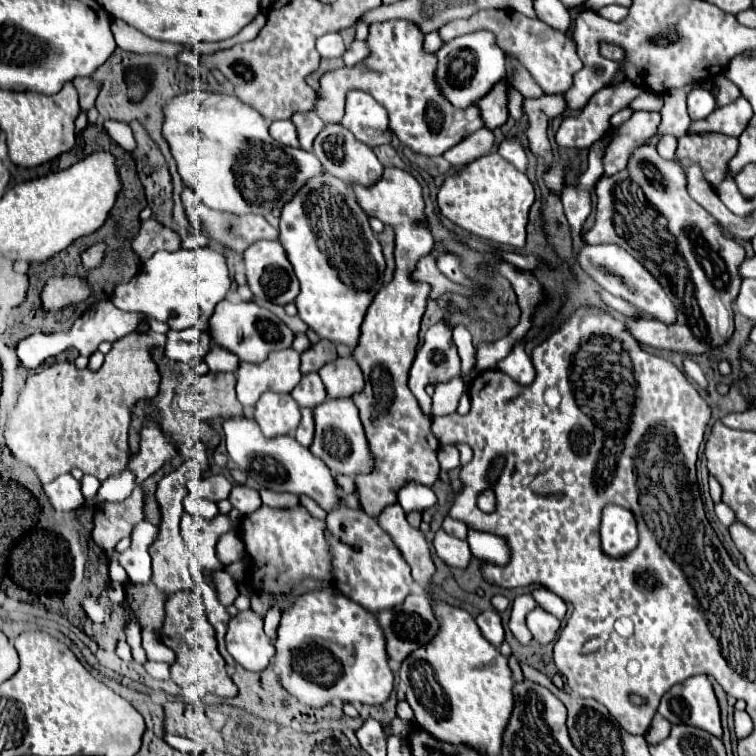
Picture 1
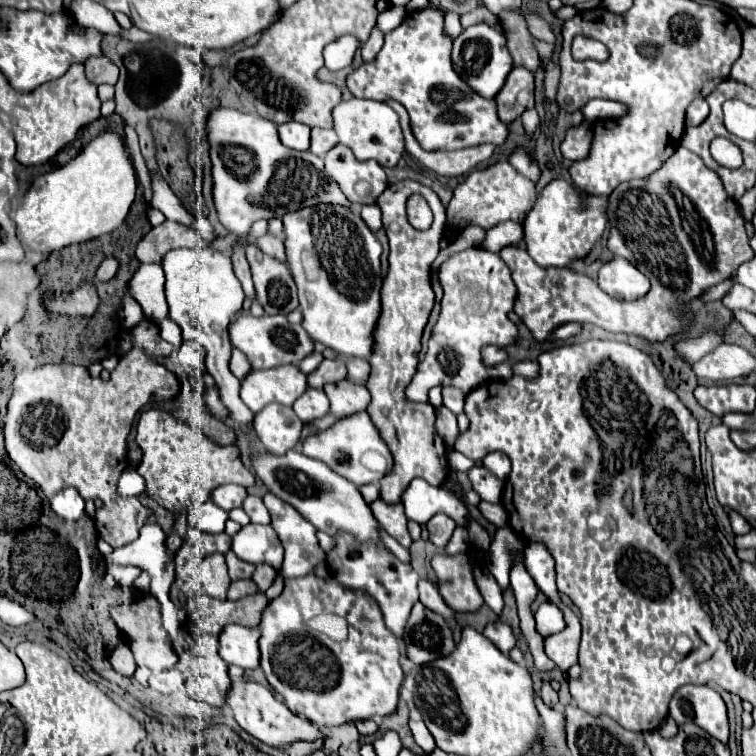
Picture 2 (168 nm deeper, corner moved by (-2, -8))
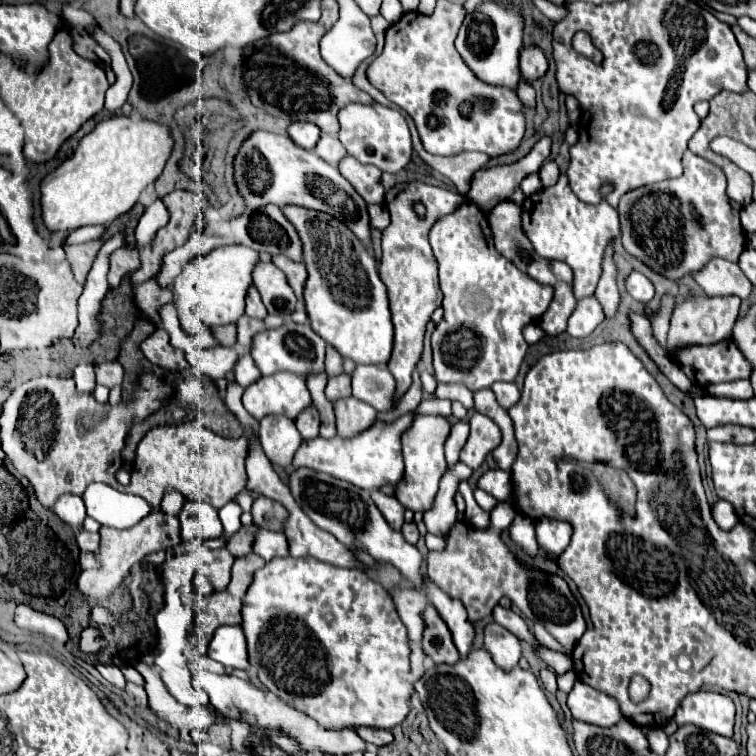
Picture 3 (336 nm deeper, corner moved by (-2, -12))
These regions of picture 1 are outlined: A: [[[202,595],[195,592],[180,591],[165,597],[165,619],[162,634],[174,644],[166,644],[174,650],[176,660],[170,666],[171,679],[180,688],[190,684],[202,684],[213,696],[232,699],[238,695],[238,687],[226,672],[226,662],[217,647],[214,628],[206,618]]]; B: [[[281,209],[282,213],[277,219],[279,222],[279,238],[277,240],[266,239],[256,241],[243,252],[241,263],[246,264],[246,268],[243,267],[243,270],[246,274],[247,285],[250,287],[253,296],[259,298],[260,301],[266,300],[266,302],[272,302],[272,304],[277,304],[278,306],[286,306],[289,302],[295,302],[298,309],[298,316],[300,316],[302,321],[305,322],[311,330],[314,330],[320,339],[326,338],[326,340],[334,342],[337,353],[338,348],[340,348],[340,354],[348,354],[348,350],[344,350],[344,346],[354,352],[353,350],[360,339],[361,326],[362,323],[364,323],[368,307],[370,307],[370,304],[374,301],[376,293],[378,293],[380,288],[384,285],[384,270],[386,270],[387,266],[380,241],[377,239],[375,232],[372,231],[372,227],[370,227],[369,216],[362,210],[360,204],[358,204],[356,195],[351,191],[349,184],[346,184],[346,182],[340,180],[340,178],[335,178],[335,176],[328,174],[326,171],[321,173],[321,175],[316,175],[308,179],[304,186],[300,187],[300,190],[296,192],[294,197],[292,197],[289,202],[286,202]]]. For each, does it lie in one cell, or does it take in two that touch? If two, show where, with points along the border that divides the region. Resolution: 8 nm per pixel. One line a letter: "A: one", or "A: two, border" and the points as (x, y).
A: one
B: two, border (278, 239), (285, 250), (287, 259), (298, 282), (299, 291), (295, 301)

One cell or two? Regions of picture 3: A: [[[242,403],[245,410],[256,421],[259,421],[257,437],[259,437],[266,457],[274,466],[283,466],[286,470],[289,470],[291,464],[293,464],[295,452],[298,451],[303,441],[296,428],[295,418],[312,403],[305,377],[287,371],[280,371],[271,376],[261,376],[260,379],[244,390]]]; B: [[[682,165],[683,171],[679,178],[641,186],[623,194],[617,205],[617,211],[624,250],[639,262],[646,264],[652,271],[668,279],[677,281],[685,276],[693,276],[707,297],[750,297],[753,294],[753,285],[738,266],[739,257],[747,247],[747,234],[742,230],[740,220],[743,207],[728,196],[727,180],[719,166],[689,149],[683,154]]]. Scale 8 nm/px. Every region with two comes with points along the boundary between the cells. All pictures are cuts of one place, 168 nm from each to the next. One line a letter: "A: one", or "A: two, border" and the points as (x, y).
A: two, border (294, 420), (279, 413), (268, 414), (259, 421)
B: two, border (737, 263), (715, 256), (693, 275)

